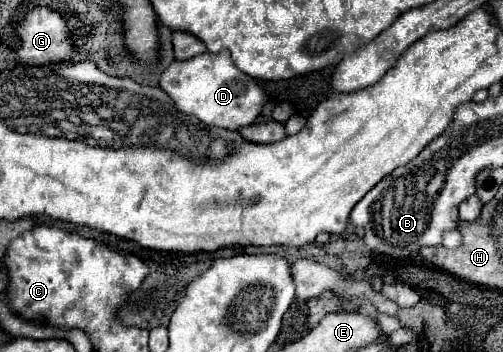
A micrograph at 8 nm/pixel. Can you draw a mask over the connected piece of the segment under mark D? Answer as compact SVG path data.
M204 52L184 62L174 60L160 74L158 86L174 100L180 112L196 116L204 124L212 124L226 130L240 130L244 126L250 126L258 118L260 108L266 102L266 94L262 92L262 88L254 82L254 78L246 76L234 66L228 52Z

